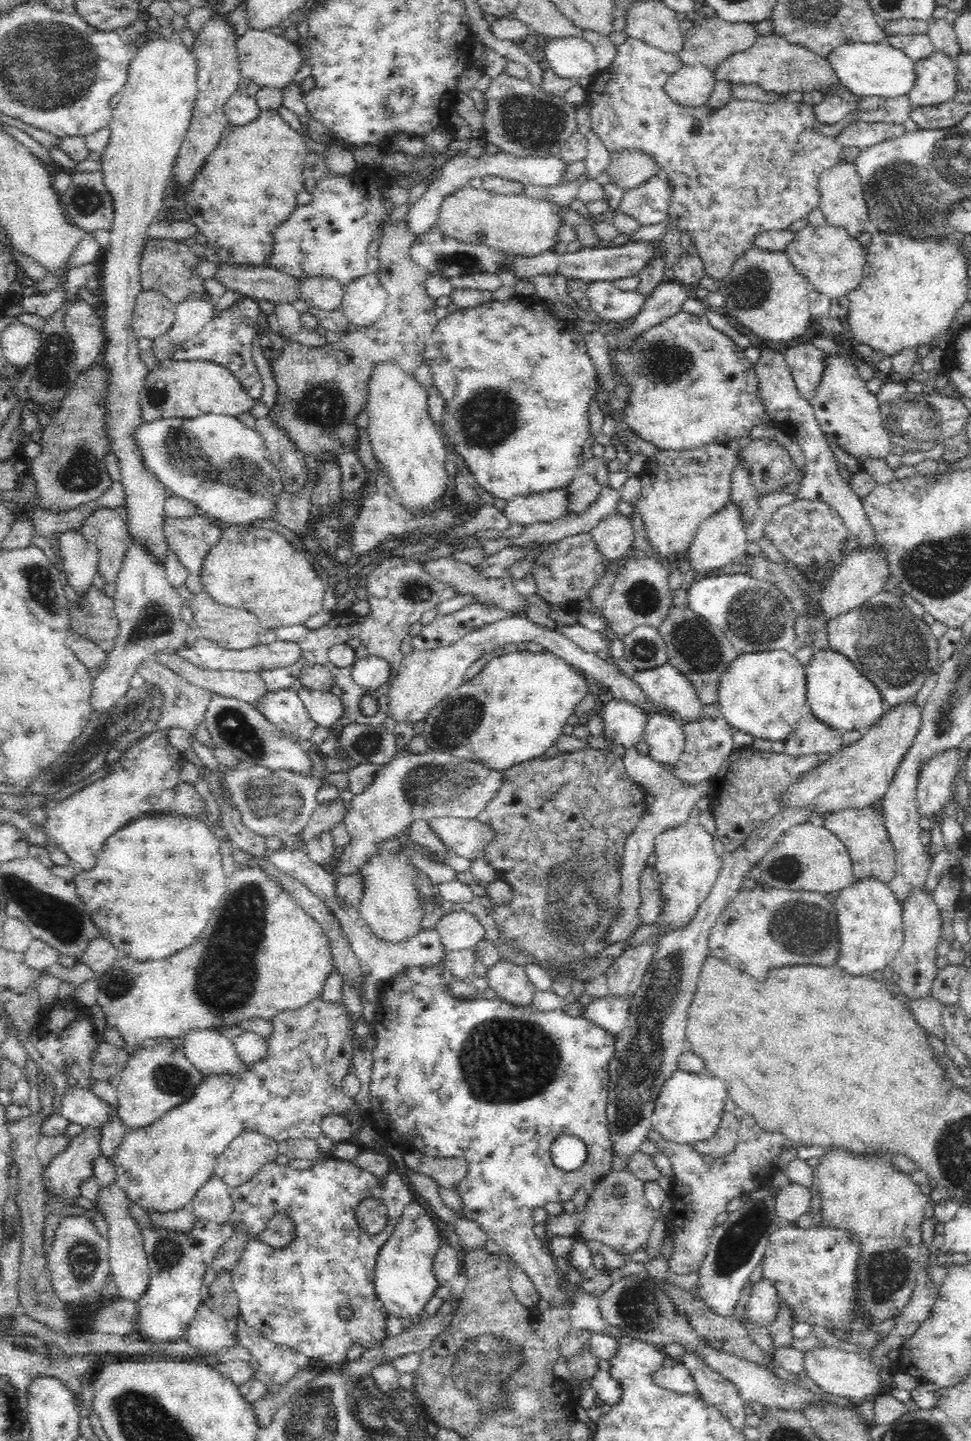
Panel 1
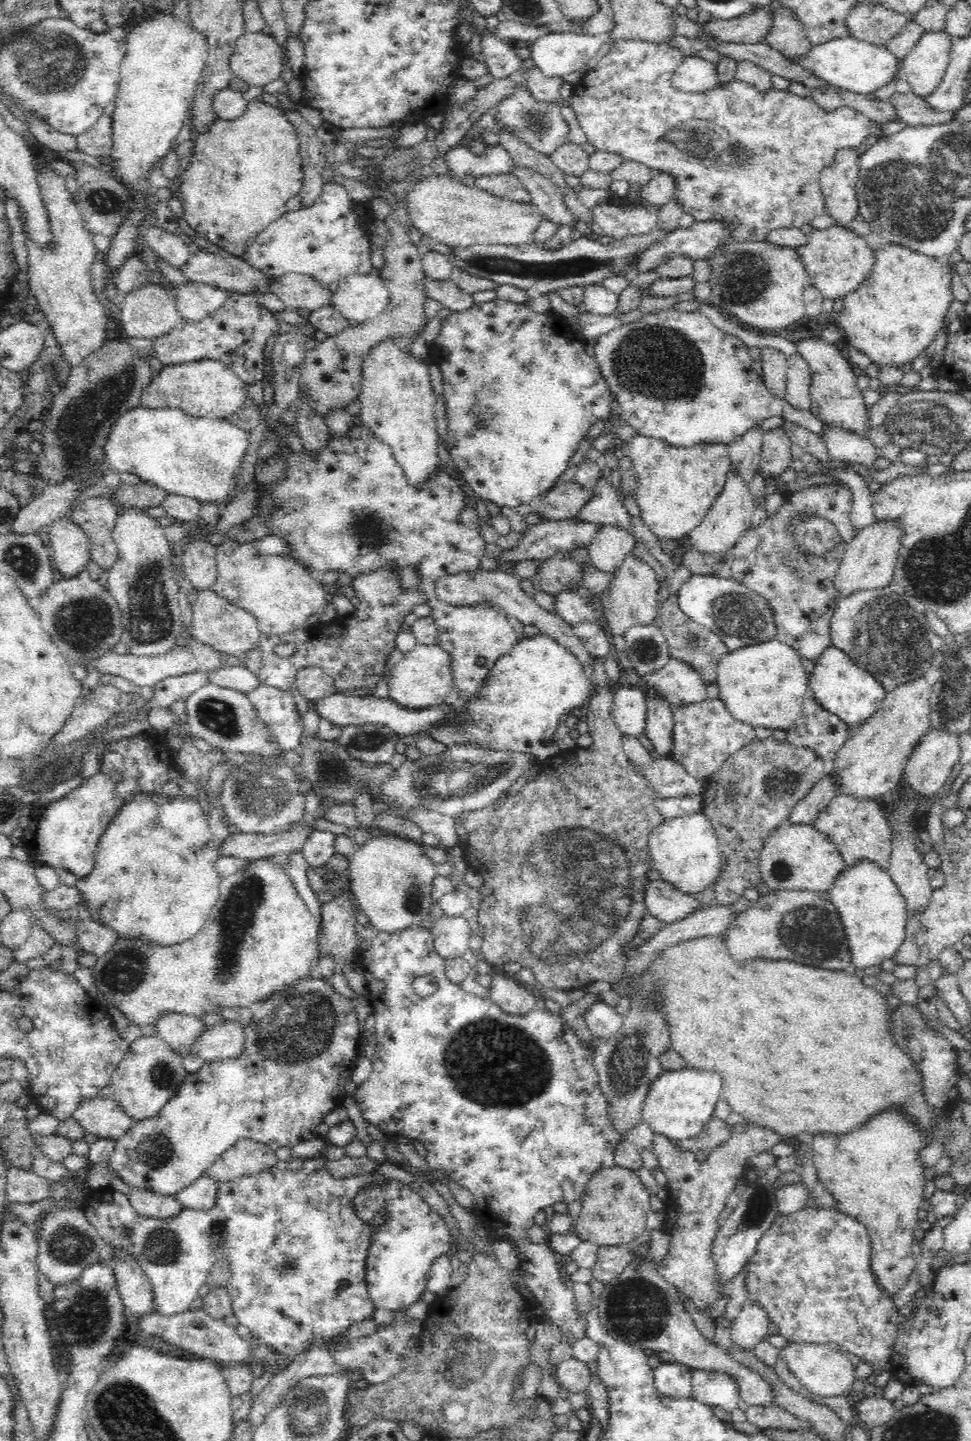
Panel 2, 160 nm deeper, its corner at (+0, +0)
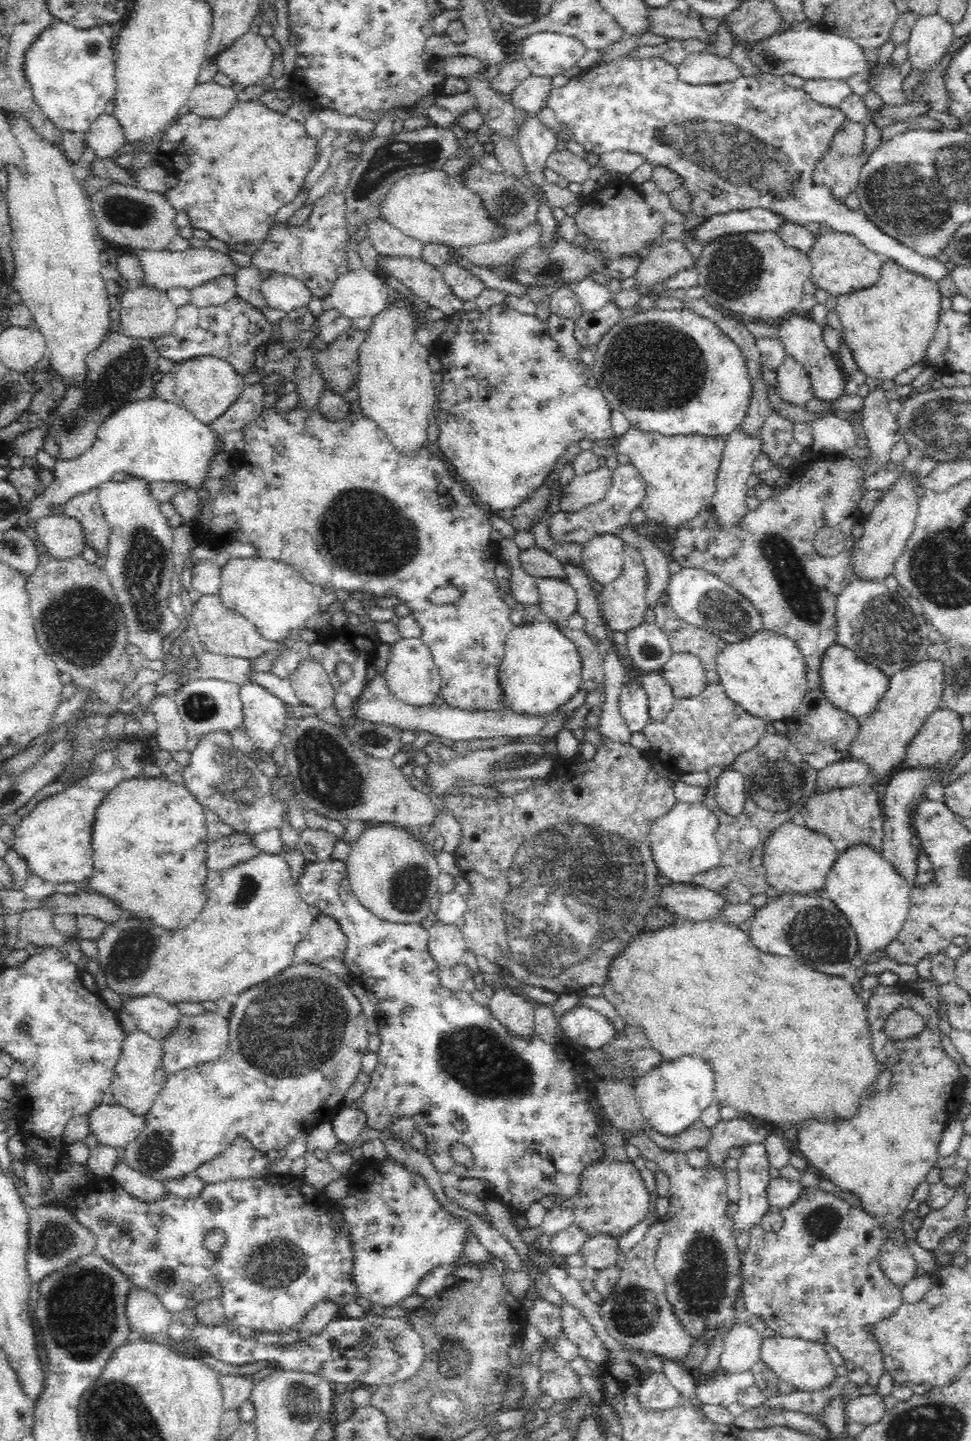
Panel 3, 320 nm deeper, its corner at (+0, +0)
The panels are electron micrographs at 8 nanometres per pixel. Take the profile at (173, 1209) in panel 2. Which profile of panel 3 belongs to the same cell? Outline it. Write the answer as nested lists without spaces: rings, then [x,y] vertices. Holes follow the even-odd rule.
[[[121,1160],[114,1166],[110,1178],[128,1194],[131,1194],[132,1198],[144,1204],[164,1200],[169,1194],[164,1184],[152,1179],[150,1176],[145,1176],[141,1172],[128,1168]]]

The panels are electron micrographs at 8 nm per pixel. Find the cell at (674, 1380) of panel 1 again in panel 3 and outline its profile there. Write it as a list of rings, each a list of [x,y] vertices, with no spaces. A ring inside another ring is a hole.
[[[651,1370],[643,1383],[641,1401],[651,1410],[674,1408],[686,1402],[680,1390],[668,1380],[666,1374]]]

